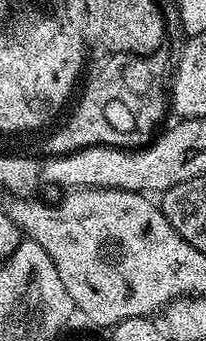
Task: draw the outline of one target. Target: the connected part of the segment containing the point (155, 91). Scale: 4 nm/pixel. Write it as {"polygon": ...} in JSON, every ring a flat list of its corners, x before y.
{"polygon":[[161,50,152,52,148,56,126,54,125,52,105,55,105,60,93,70,92,77,89,78,88,85,85,86,84,93,81,94,80,101,76,104,76,109,68,116,68,121,61,128,56,128,53,132,45,131,40,134,45,134,45,136,30,141,26,148,27,155,65,156,99,144,111,148,143,148,144,145,152,143,158,129,165,123,166,77,170,72,170,60,168,64,166,52]]}

